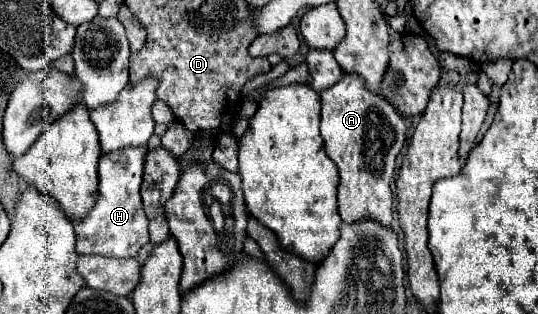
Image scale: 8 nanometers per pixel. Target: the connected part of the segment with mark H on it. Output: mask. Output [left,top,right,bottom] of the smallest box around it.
[76,148,148,258]

